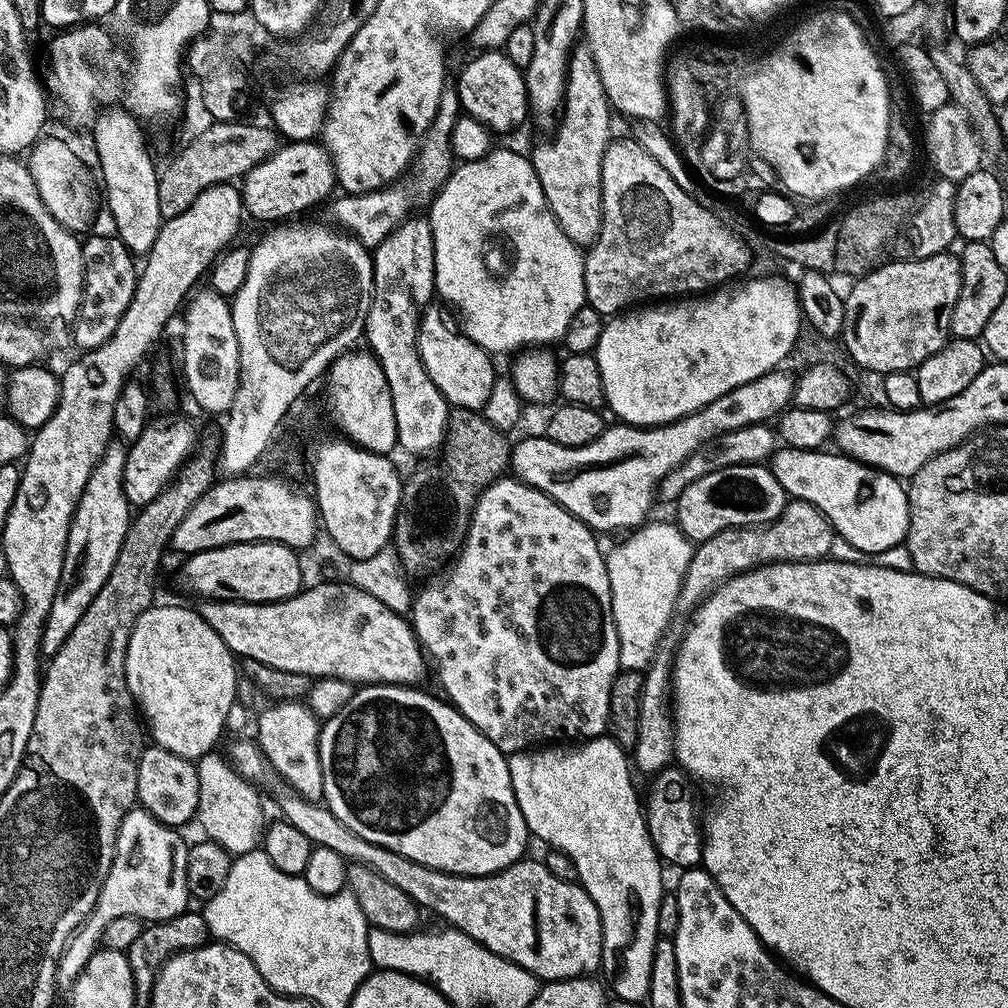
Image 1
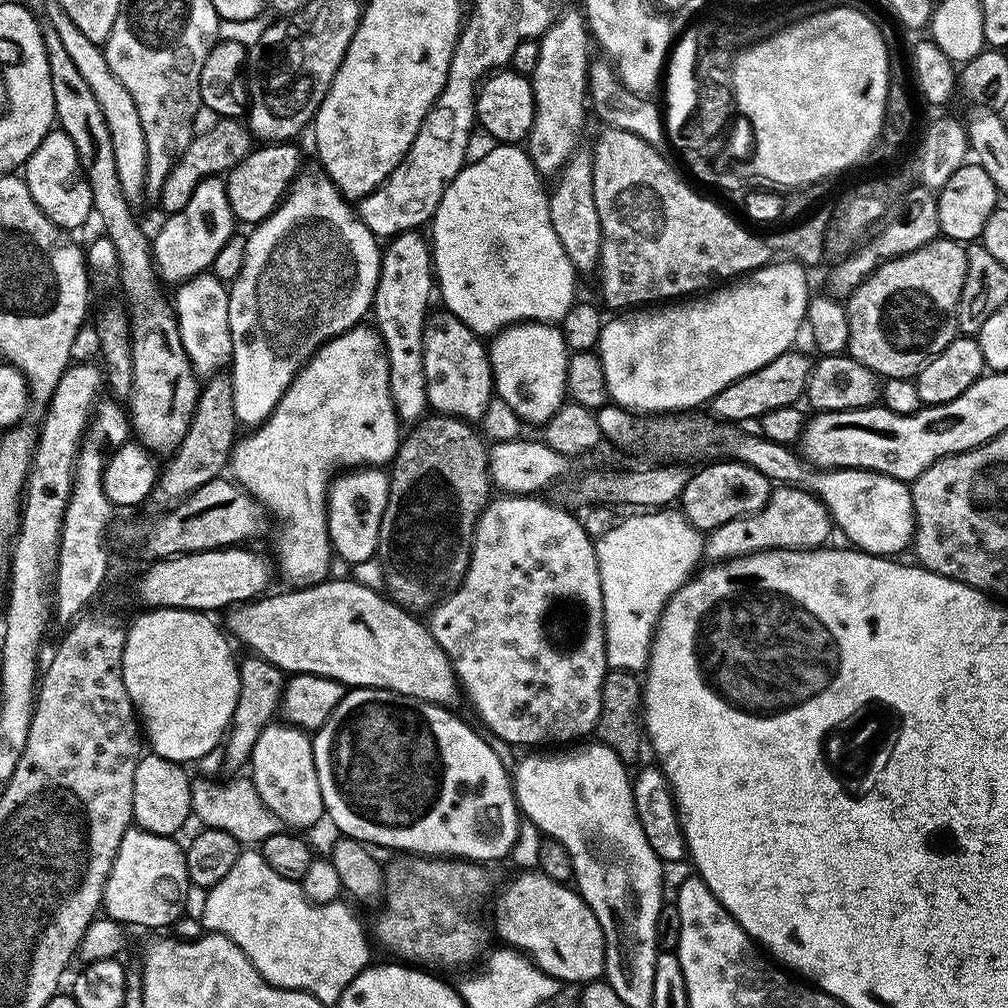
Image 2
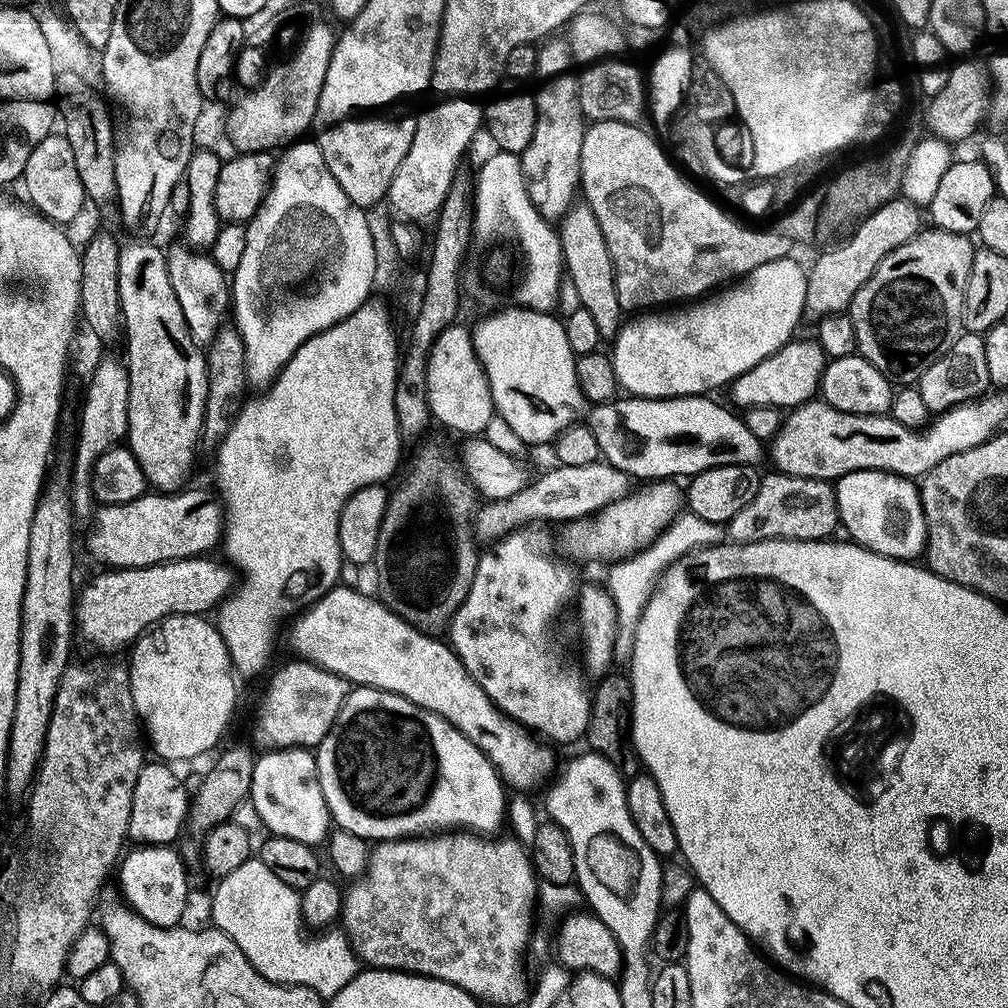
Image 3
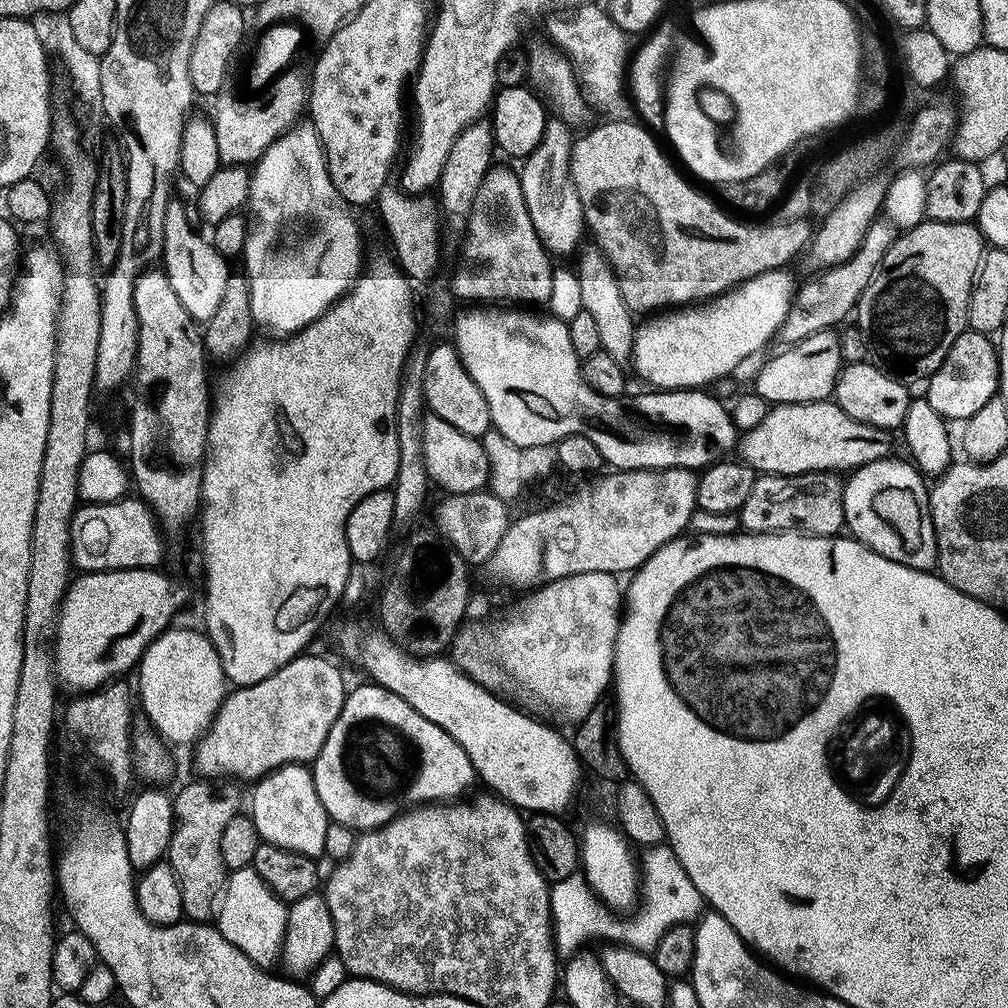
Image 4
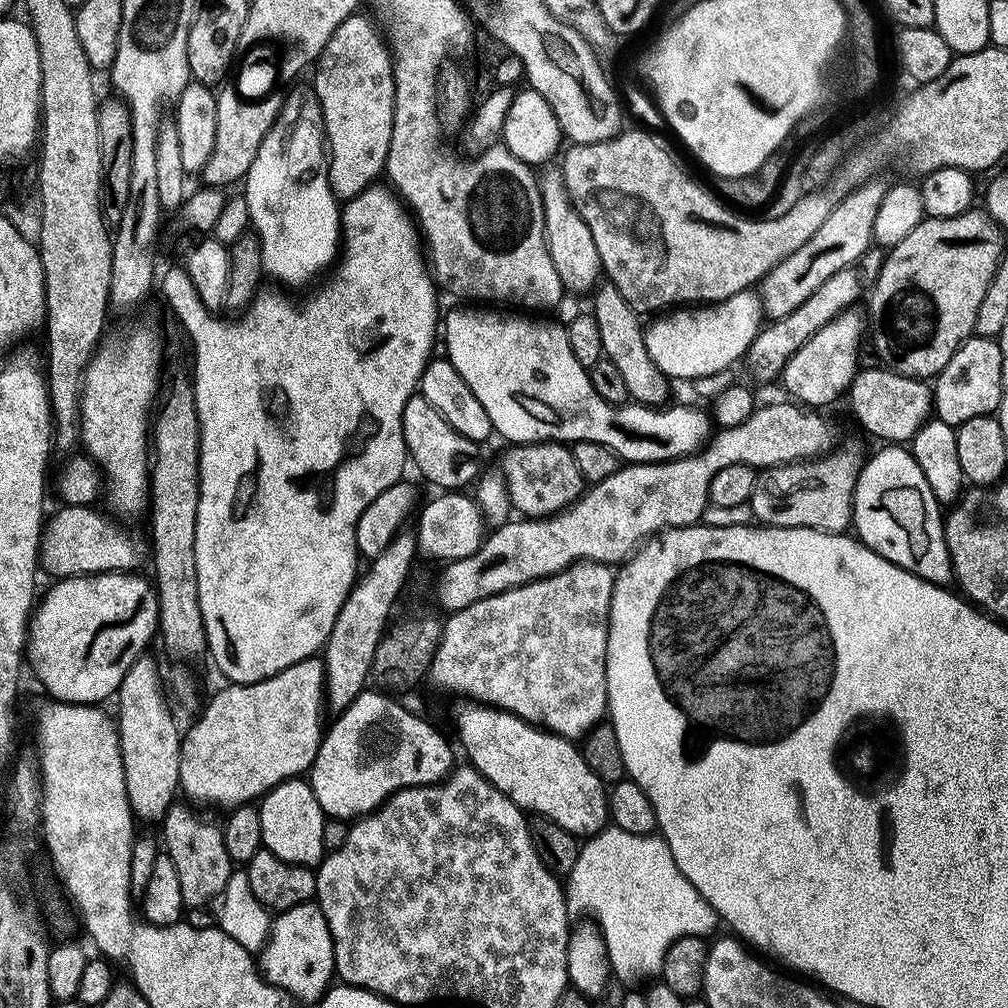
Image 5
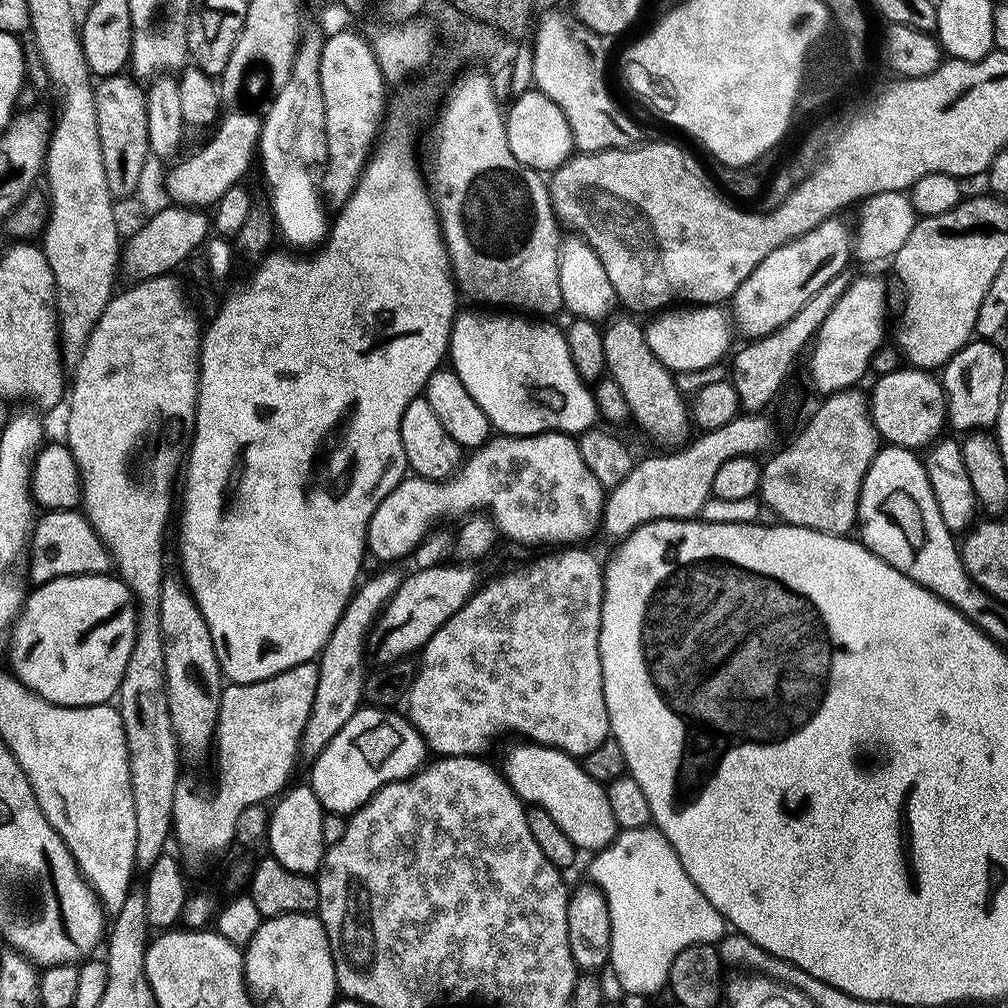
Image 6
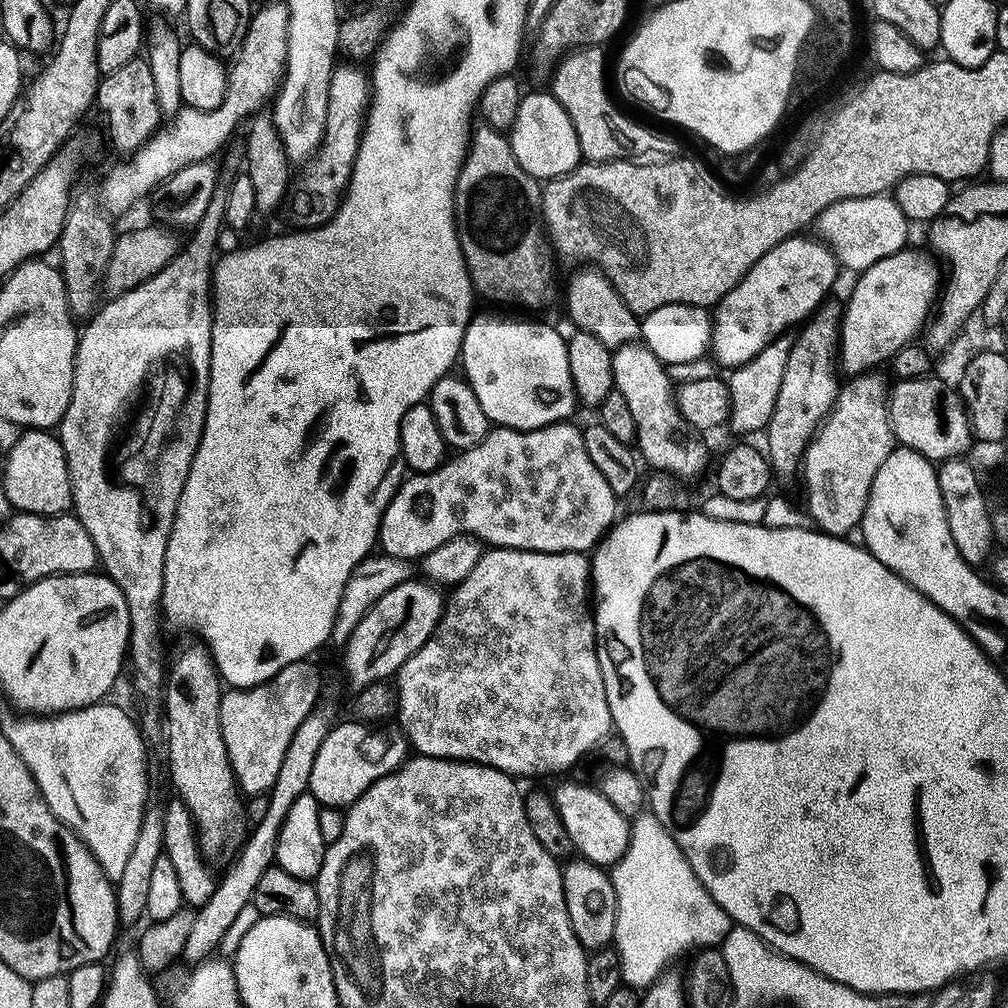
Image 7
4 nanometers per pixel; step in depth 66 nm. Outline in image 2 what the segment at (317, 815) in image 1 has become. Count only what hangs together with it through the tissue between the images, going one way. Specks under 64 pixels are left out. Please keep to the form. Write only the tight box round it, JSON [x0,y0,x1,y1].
[492,870,604,986]

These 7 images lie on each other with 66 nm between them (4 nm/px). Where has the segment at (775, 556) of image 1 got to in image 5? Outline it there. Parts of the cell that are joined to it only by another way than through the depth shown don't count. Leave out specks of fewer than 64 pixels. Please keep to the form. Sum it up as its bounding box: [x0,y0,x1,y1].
[752,448,862,533]

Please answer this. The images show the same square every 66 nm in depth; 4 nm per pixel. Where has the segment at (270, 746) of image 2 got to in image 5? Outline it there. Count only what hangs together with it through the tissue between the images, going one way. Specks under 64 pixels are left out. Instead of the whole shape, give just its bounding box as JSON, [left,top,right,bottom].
[258,778,326,865]

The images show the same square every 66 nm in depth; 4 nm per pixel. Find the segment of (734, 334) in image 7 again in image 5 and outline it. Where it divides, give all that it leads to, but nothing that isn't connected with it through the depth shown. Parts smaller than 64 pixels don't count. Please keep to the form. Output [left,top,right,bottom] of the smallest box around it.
[758,173,894,320]

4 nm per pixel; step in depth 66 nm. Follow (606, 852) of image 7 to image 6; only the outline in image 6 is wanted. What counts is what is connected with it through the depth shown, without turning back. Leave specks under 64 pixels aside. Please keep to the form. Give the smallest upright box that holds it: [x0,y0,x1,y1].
[502,742,618,854]

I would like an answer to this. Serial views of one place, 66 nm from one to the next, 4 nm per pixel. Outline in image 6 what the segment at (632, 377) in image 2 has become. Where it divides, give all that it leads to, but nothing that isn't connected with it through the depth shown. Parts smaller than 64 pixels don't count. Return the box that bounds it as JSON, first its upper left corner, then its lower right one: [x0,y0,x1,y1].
[646,306,734,374]

